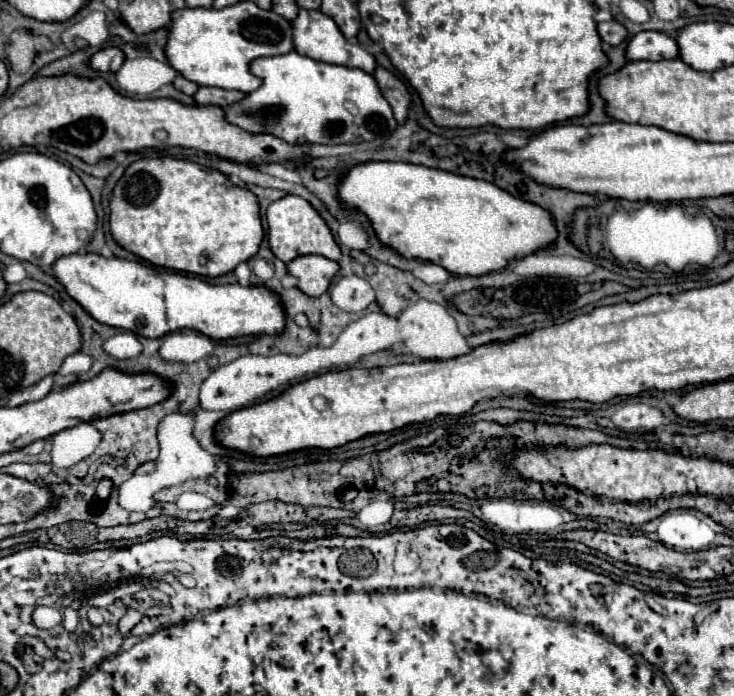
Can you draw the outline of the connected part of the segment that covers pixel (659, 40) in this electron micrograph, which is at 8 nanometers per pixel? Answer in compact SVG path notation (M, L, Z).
M642 31L636 33L626 45L626 59L628 61L662 61L662 59L676 59L678 45L672 37L660 31Z

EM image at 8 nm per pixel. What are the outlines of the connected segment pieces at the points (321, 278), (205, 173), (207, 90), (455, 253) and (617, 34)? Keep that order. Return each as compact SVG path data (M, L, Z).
M302 255L286 263L288 275L298 279L298 289L310 297L320 297L326 293L330 279L338 271L338 263L322 255Z
M174 157L138 159L124 171L112 189L110 233L120 247L156 267L202 277L220 277L238 263L248 261L258 253L258 245L264 237L260 207L254 193L232 185L220 171Z
M200 87L194 93L194 101L198 105L216 105L216 107L226 107L232 103L238 103L242 97L246 97L240 91L226 91L220 87Z
M358 163L342 175L342 181L338 181L338 197L342 197L342 205L346 205L346 209L364 213L370 219L374 235L380 243L394 249L400 257L434 261L454 275L486 275L490 271L502 271L512 259L548 247L556 239L552 217L544 209L538 209L538 205L512 197L494 183L414 163Z
M610 19L606 23L598 23L596 29L598 29L600 39L606 45L620 45L626 39L626 29L618 21L614 21L614 19Z

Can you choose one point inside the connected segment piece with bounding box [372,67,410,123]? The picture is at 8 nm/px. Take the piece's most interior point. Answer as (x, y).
(394, 91)

